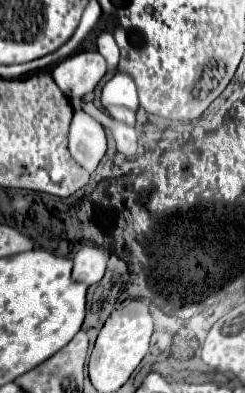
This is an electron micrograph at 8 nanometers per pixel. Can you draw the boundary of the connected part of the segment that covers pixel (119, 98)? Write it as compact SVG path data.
M117 72L111 80L105 82L105 86L103 86L103 90L101 90L101 104L103 104L103 108L109 106L109 104L127 106L129 110L137 112L139 100L137 100L135 82L133 82L127 74Z

